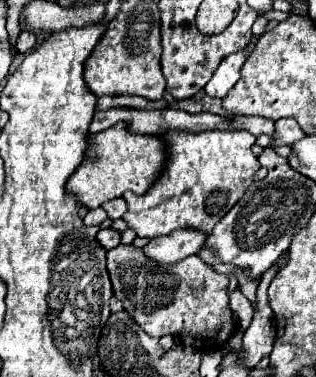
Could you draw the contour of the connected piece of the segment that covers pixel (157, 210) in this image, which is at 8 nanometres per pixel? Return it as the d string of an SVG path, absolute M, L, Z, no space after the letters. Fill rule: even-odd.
M208 130L200 134L164 132L162 136L168 140L166 170L146 194L138 196L134 192L124 192L128 212L122 218L128 224L128 228L132 228L142 238L170 234L178 228L196 228L196 230L202 230L204 234L210 234L214 224L222 220L222 216L226 216L226 212L242 198L246 188L254 182L256 172L260 170L258 158L250 150L252 144L256 142L256 136L252 136L250 132L230 132L230 130Z

